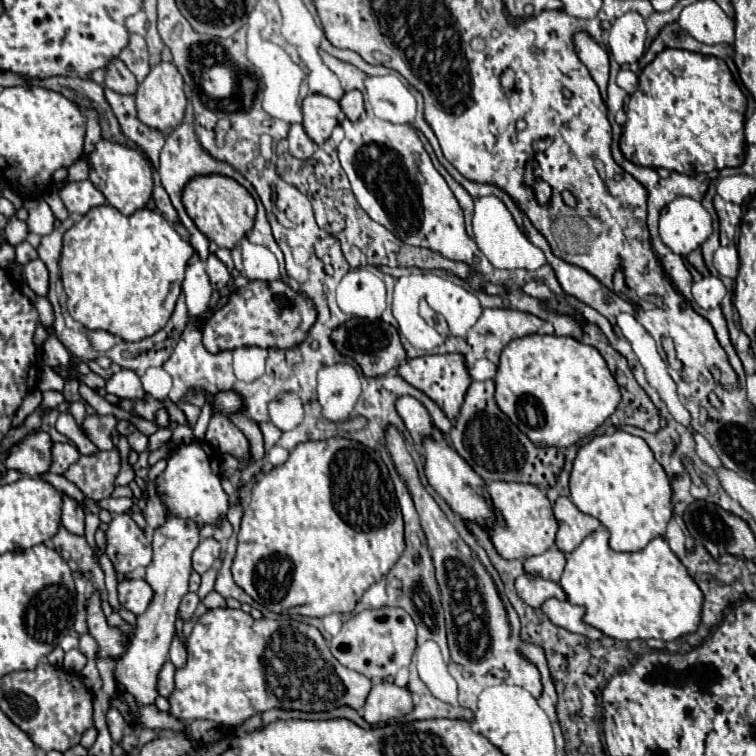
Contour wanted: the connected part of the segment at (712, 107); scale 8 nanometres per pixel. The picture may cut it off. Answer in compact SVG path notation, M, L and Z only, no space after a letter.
M662 50L638 76L638 88L626 104L626 124L622 126L620 150L626 160L638 166L668 168L672 172L696 176L744 162L744 112L746 96L738 88L724 60L688 50Z

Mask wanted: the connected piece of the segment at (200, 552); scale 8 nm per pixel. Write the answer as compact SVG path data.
M204 538L192 554L192 568L198 574L204 574L218 556L220 556L220 542L214 538Z

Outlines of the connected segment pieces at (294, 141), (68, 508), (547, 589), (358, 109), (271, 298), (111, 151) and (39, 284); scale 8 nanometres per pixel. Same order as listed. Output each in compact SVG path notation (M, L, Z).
M292 124L290 132L288 132L288 142L290 142L290 154L306 160L316 152L316 144L306 136L302 124Z
M62 494L62 524L72 534L84 534L84 510L74 500Z
M522 574L514 580L514 586L516 586L516 592L518 596L532 608L540 608L544 600L548 598L558 598L558 600L564 600L566 594L564 590L560 588L560 584L556 582L550 582L550 580L544 580L540 576L530 576L530 574Z
M352 90L352 92L346 92L340 100L340 106L342 106L342 112L352 120L356 122L360 118L360 114L364 112L364 100L362 100L362 92L360 90Z
M254 280L234 292L226 306L216 310L202 328L204 348L208 352L236 350L242 346L258 348L298 348L316 324L316 308L304 292L292 290L282 280L262 282Z
M100 138L94 150L86 156L90 166L90 182L104 194L106 202L130 216L134 210L144 208L152 196L152 168L140 148L120 144L118 140Z
M36 258L24 266L24 276L26 276L26 284L36 294L46 296L46 292L48 292L48 270L40 258Z

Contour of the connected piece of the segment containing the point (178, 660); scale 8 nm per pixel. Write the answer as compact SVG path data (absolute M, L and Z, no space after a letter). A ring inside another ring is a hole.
M174 636L172 646L170 646L170 662L176 668L184 668L184 660L186 660L186 646L178 640L178 636Z

